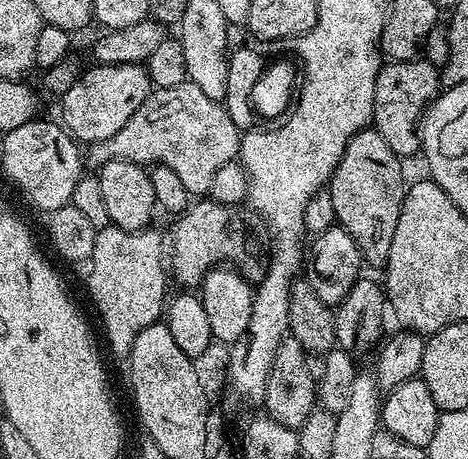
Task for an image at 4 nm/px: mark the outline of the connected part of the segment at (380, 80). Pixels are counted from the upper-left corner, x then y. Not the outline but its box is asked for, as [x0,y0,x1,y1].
[371,58,441,158]

